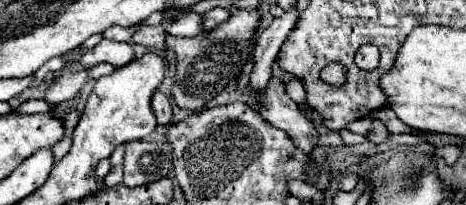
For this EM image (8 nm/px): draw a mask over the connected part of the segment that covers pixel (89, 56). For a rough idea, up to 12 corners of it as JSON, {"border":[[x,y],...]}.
{"border":[[101,39],[93,49],[77,55],[85,69],[99,63],[123,67],[135,59],[129,43]]}

